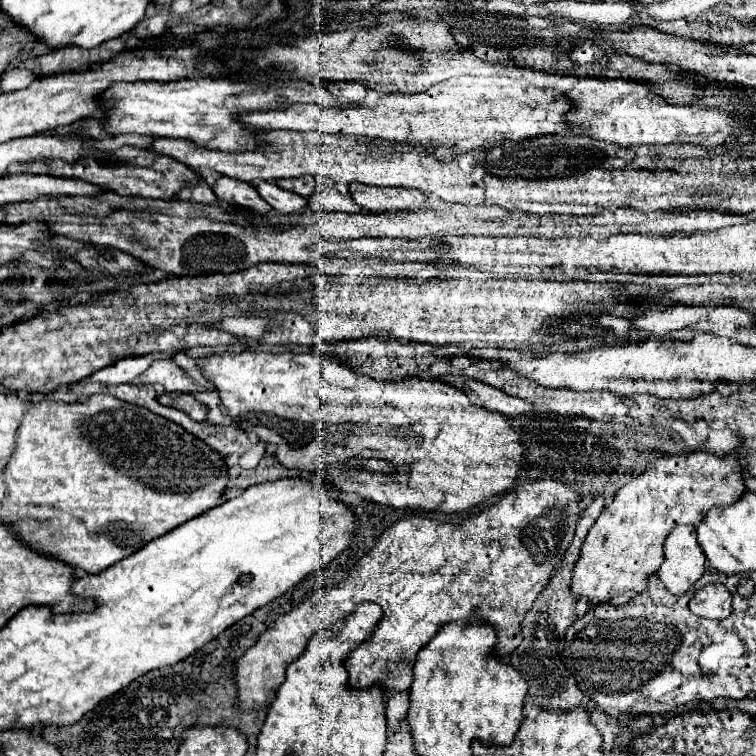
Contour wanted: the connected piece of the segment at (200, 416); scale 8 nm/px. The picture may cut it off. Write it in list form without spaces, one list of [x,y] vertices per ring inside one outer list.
[[[165,392],[161,396],[157,396],[157,400],[165,406],[173,406],[179,408],[183,412],[187,412],[195,422],[203,422],[207,418],[207,408],[193,396],[187,392]]]

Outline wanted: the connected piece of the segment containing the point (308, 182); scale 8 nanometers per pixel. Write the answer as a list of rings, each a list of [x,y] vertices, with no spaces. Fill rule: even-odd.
[[[301,176],[301,178],[285,178],[285,180],[277,180],[275,182],[279,188],[295,192],[303,198],[311,198],[317,190],[317,180],[315,176]]]

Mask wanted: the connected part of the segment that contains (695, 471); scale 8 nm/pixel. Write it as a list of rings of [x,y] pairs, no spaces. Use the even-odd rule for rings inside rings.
[[[695,450],[685,456],[669,456],[665,460],[659,458],[657,463],[650,464],[641,476],[627,482],[623,488],[619,488],[613,496],[613,502],[605,506],[605,510],[601,512],[601,516],[595,520],[589,534],[585,536],[581,554],[573,566],[573,578],[571,578],[573,594],[577,598],[585,598],[591,604],[591,608],[595,608],[599,604],[623,606],[629,600],[633,600],[637,594],[645,592],[647,580],[663,564],[663,542],[669,536],[669,532],[681,524],[699,526],[711,508],[729,506],[733,504],[733,500],[741,496],[735,494],[735,488],[745,488],[741,480],[739,454],[741,450],[735,450],[725,458],[715,458],[707,450]],[[653,466],[661,470],[653,472]]]

